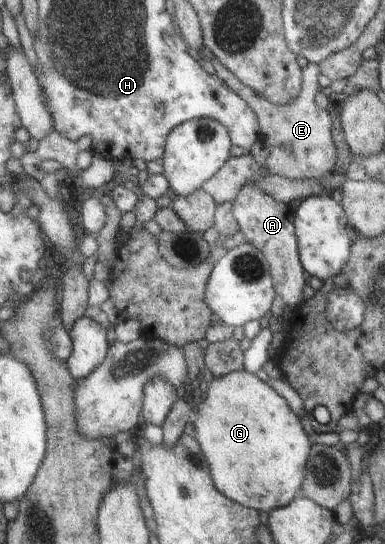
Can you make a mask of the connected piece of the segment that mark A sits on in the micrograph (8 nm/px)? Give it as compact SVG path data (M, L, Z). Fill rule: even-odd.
M251 182L245 183L232 203L233 215L239 230L266 260L268 273L273 277L273 284L276 287L276 295L280 295L285 304L292 308L299 306L302 303L302 290L308 283L308 274L300 262L295 233L295 215L298 204L276 202L270 195L254 187Z

